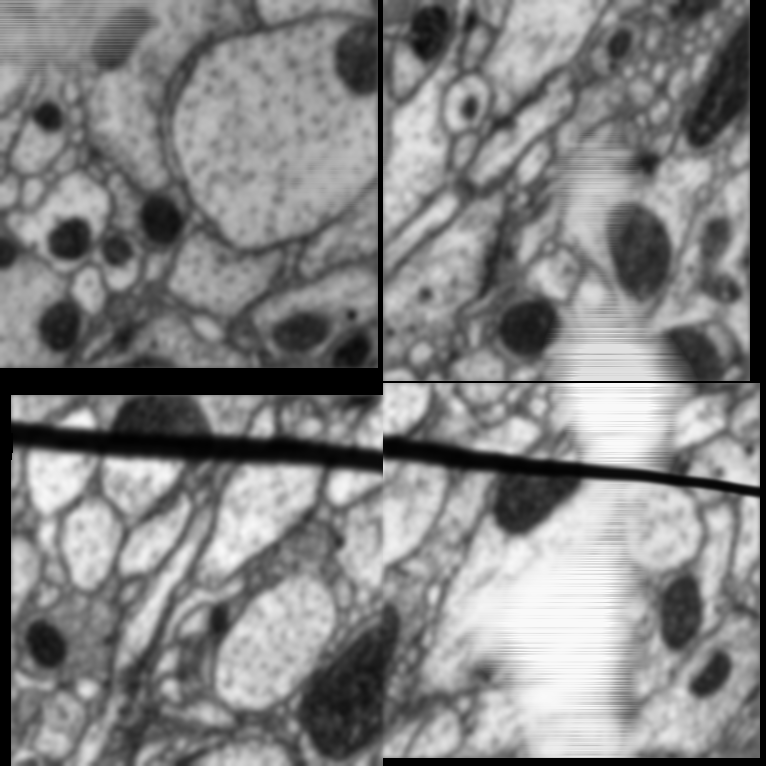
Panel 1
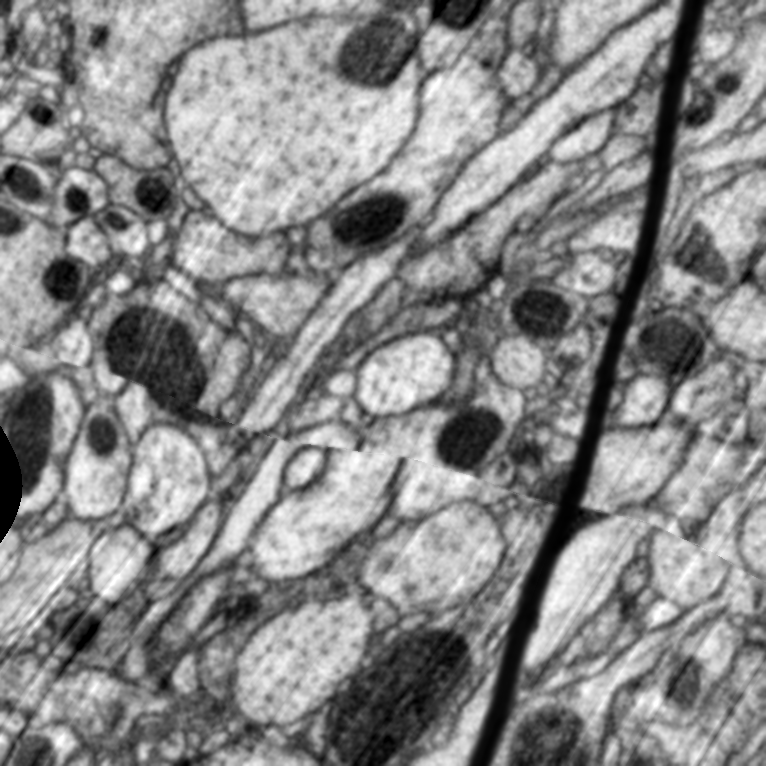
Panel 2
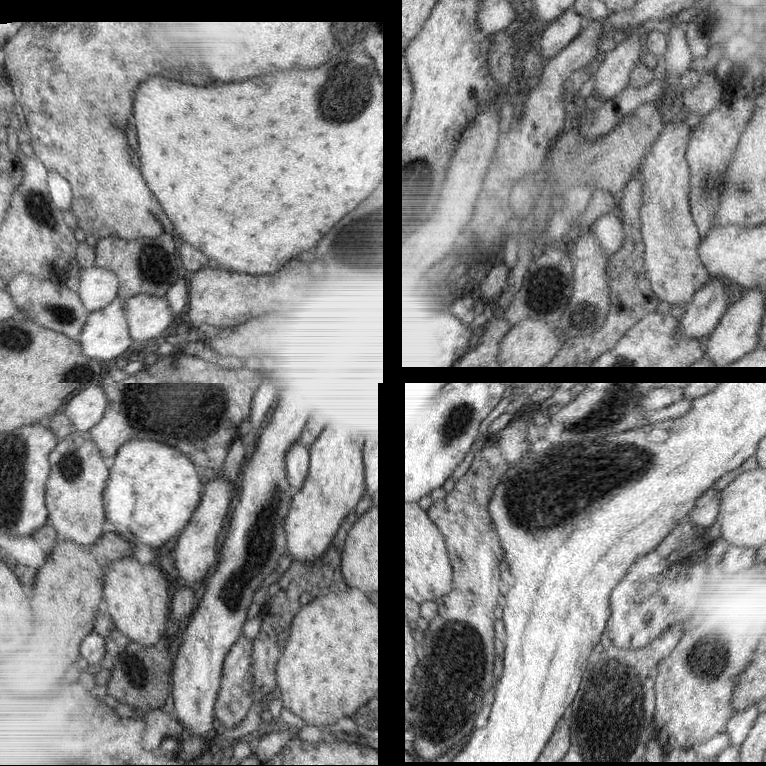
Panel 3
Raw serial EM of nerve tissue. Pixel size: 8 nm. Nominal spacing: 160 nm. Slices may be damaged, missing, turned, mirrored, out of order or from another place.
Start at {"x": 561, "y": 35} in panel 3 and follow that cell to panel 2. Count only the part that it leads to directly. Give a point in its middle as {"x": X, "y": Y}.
{"x": 589, "y": 136}

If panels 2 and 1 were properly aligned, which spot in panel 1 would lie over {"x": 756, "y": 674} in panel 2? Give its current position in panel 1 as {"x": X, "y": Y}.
{"x": 746, "y": 643}

